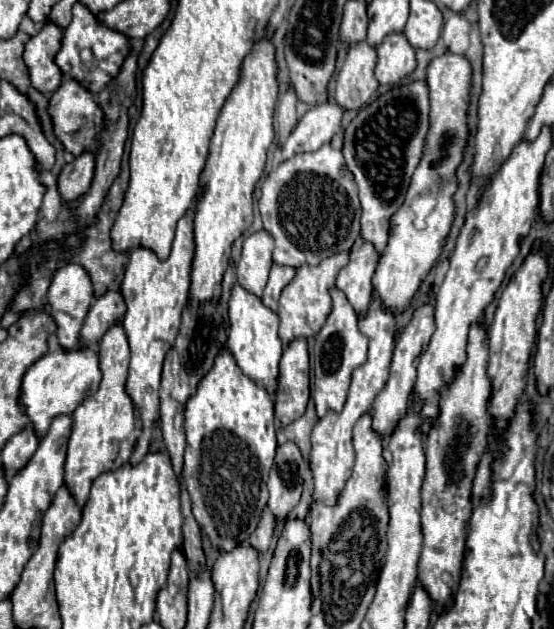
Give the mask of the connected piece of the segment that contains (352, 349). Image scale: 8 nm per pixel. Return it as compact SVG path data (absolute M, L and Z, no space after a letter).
M330 287L330 297L332 297L332 311L324 323L324 327L316 335L314 343L314 403L316 403L316 413L318 417L324 417L330 409L340 411L346 401L346 393L350 387L350 375L356 367L360 367L366 361L366 351L368 351L368 337L360 333L356 321L356 311L348 303L346 295L338 287Z

